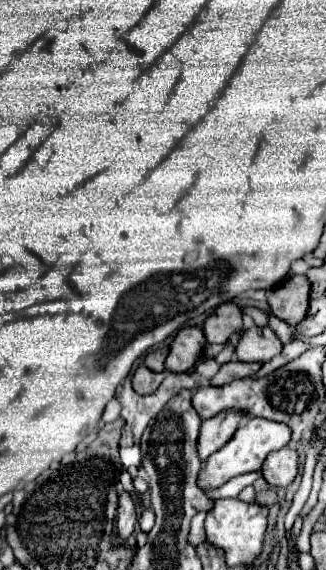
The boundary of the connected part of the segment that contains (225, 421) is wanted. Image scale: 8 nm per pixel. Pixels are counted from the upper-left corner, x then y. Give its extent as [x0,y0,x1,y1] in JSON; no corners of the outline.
[197,410,247,460]

